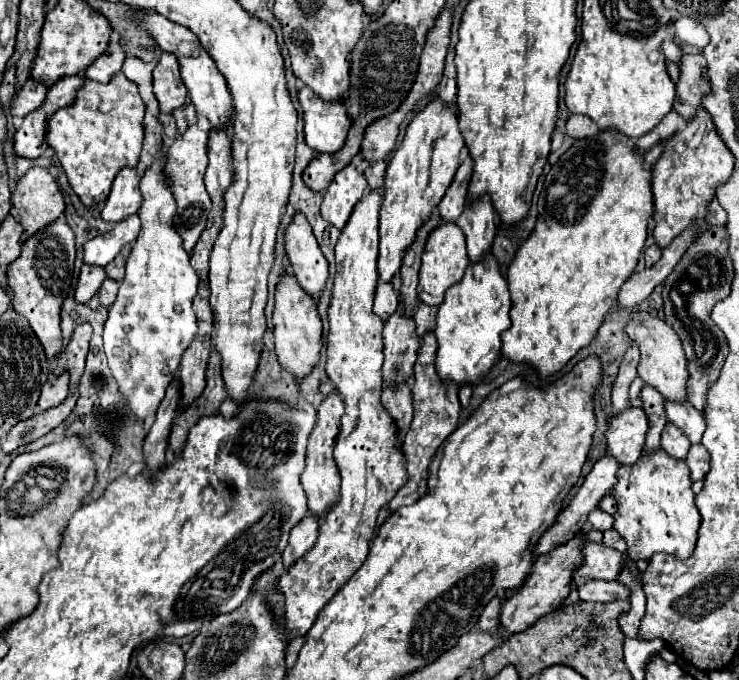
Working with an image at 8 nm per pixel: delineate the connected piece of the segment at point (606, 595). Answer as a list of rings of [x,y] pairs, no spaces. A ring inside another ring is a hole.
[[[586,582],[578,586],[580,600],[586,602],[612,602],[626,600],[630,596],[630,588],[620,582]]]

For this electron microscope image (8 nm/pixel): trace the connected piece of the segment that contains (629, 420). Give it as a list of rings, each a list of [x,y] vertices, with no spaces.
[[[630,408],[614,416],[606,432],[608,454],[612,454],[620,464],[632,466],[642,456],[648,428],[646,412],[642,412],[642,408]]]

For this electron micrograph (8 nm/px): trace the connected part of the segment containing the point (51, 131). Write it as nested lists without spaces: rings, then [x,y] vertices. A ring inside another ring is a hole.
[[[120,72],[108,84],[86,80],[78,90],[76,102],[50,116],[46,142],[56,150],[70,186],[84,206],[104,204],[116,174],[126,166],[134,168],[138,164],[144,112],[146,104],[138,94],[138,84]]]

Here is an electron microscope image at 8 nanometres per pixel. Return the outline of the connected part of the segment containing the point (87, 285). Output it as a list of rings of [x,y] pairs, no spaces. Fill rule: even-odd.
[[[88,264],[82,266],[82,272],[80,272],[80,280],[76,284],[76,302],[80,304],[88,304],[90,298],[98,292],[98,288],[102,286],[102,280],[106,278],[106,272],[104,268],[90,268]]]

